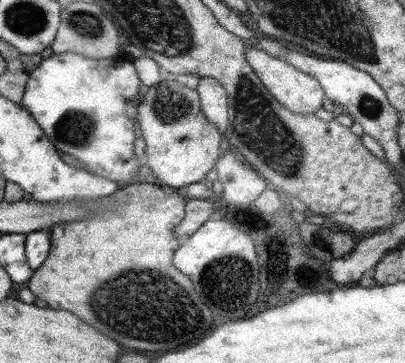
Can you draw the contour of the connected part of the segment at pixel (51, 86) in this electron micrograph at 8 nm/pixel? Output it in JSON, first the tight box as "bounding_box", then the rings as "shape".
{"bounding_box":[20,52,140,187],"shape":[[[73,52],[51,54],[32,69],[20,100],[20,107],[28,111],[56,150],[72,156],[80,164],[84,164],[86,169],[90,169],[90,172],[102,178],[106,177],[118,187],[135,182],[135,173],[140,166],[139,160],[132,152],[134,122],[124,112],[124,104],[132,100],[138,92],[139,78],[132,60],[122,56],[125,55],[118,54],[114,58],[96,60]]]}

